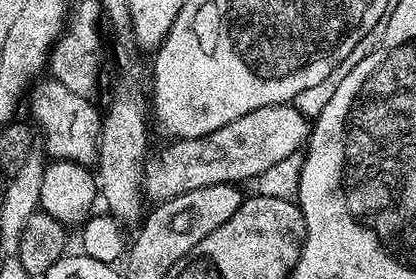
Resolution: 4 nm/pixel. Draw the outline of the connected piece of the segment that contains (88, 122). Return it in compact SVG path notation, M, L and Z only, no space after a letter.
M44 77L35 88L32 86L30 93L31 115L43 130L41 142L46 147L46 154L52 160L70 159L73 163L94 164L99 149L100 108L95 108L88 96L73 93L50 77Z

